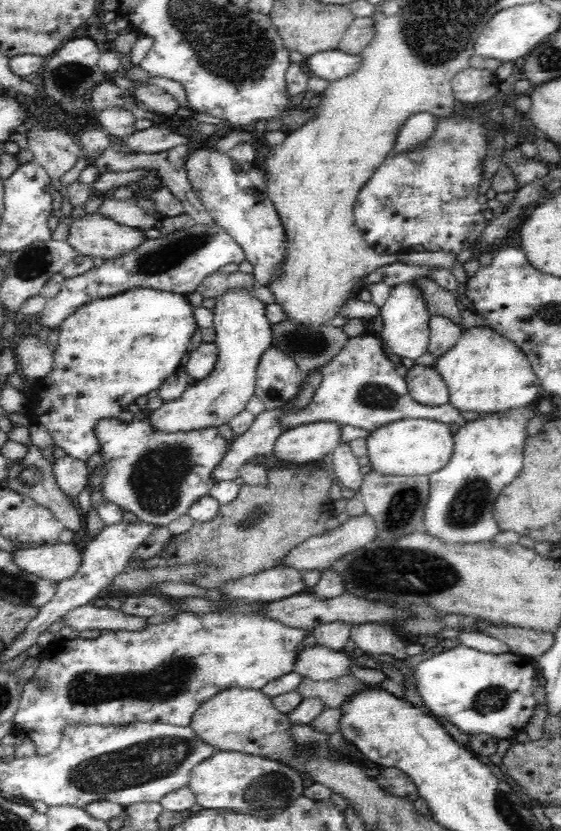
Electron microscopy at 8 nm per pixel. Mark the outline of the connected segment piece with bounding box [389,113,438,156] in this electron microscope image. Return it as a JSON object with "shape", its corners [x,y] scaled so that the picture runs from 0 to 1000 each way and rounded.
{"shape":[[[749,136],[727,144],[706,165],[702,179],[693,188],[747,174],[772,158],[779,142],[770,137]]]}

